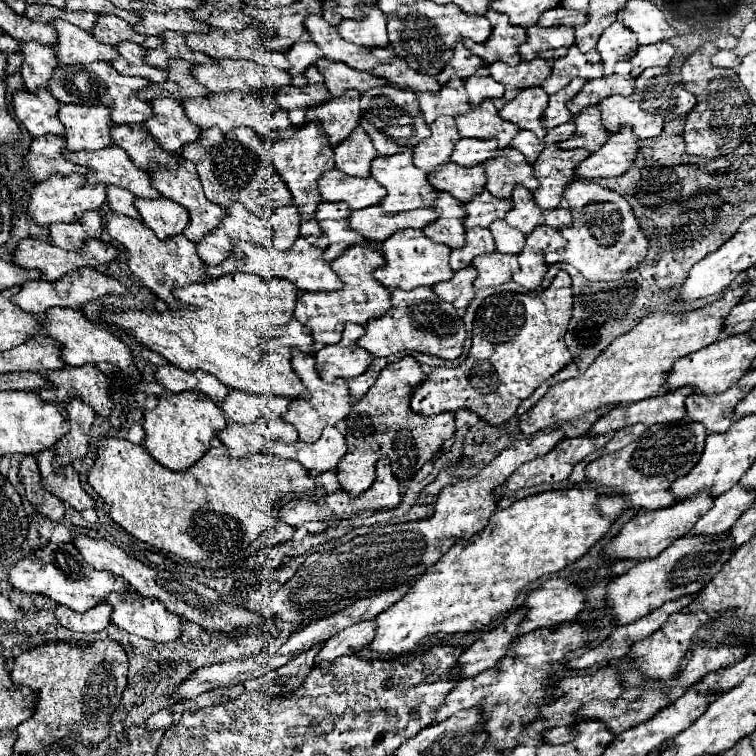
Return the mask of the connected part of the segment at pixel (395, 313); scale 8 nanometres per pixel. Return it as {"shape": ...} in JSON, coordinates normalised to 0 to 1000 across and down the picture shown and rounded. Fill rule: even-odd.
{"shape":[[[549,381],[546,386],[520,384],[517,386],[520,407],[501,423],[491,423],[483,434],[485,442],[472,450],[478,460],[491,466],[493,471],[522,471],[528,466],[557,466],[570,468],[589,476],[602,476],[612,468],[612,452],[618,444],[615,429],[610,423],[610,413],[602,410],[597,402],[570,386],[570,381]]]}

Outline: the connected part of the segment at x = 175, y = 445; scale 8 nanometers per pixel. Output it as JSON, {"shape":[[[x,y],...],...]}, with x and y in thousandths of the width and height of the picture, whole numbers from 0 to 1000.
{"shape":[[[239,519],[226,521],[221,526],[210,526],[208,537],[192,545],[192,585],[194,598],[218,619],[239,624],[255,616],[274,595],[276,585],[300,563],[292,540],[279,532],[271,521],[261,519]]]}

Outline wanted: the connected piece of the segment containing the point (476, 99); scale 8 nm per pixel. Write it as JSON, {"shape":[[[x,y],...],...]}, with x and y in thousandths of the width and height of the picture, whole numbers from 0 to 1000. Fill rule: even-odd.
{"shape":[[[644,87],[634,90],[628,101],[618,103],[615,106],[615,119],[620,124],[620,132],[626,140],[636,138],[636,132],[649,132],[649,130],[665,130],[665,122],[668,122],[668,114],[665,111],[657,111],[649,101],[647,101],[647,93]]]}

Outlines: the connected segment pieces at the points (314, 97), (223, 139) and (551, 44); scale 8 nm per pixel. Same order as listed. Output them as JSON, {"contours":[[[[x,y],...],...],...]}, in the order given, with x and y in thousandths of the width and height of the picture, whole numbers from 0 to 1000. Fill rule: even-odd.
{"contours":[[[[409,111],[403,116],[377,114],[364,124],[364,135],[382,148],[382,159],[390,167],[403,164],[403,143],[425,138],[425,132],[438,132],[438,122],[427,111]]],[[[287,169],[266,172],[266,183],[255,190],[245,190],[239,204],[261,220],[271,259],[292,275],[319,267],[329,280],[348,288],[366,278],[366,272],[385,270],[385,254],[380,251],[369,228],[361,222],[356,190],[327,169],[313,169],[303,177],[295,177]]],[[[705,34],[705,37],[697,37],[697,48],[700,48],[697,56],[687,61],[692,79],[716,77],[716,69],[724,69],[724,66],[755,63],[761,53],[761,42],[753,34],[729,34],[729,37]]]]}

